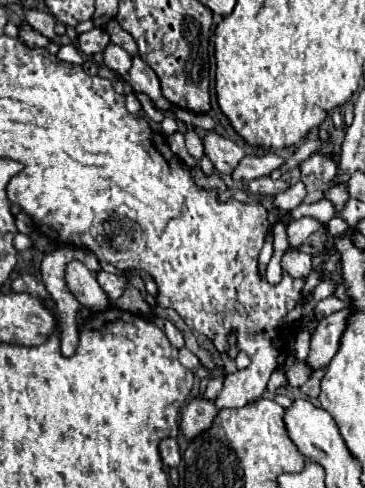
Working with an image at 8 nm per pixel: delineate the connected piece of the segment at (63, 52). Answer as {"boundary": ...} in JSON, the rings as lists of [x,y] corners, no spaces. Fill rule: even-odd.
{"boundary":[[[72,44],[62,46],[60,52],[58,52],[58,58],[64,60],[64,62],[70,62],[70,64],[82,64],[84,62],[84,58],[80,56],[80,52]]]}

